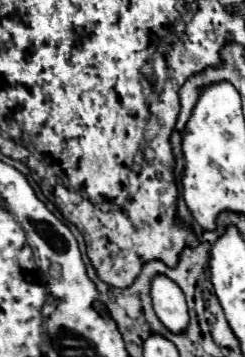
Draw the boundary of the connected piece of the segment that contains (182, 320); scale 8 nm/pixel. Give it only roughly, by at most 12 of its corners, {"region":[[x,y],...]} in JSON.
{"region":[[165,275],[151,279],[153,309],[181,333],[189,325],[183,291]]}

